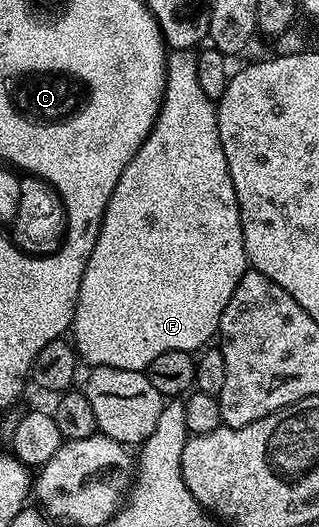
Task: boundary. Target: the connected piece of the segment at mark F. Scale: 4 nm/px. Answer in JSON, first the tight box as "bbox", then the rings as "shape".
{"bbox":[70,48,249,372],"shape":[[[174,48],[167,53],[164,104],[160,107],[156,125],[146,138],[146,142],[142,142],[138,154],[134,154],[134,158],[128,163],[126,170],[122,170],[122,178],[118,178],[118,186],[114,186],[114,194],[104,211],[104,221],[100,223],[94,250],[90,250],[90,258],[86,262],[86,270],[82,274],[78,290],[70,336],[74,341],[77,357],[83,363],[85,360],[92,368],[121,368],[144,372],[150,366],[150,362],[154,362],[158,354],[166,354],[166,350],[195,353],[203,349],[211,341],[208,339],[211,336],[213,339],[219,333],[222,310],[226,310],[226,302],[230,302],[238,282],[244,273],[249,271],[248,255],[242,238],[238,198],[234,194],[234,182],[230,178],[230,170],[226,166],[226,154],[222,150],[222,138],[218,134],[216,104],[213,97],[207,96],[202,86],[198,86],[196,57],[197,53],[190,48]]]}

